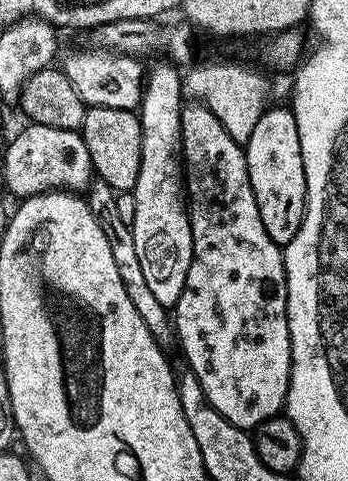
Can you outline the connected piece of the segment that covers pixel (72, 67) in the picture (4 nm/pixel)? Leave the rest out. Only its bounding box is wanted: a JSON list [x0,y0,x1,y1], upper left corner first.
[60,46,147,110]

